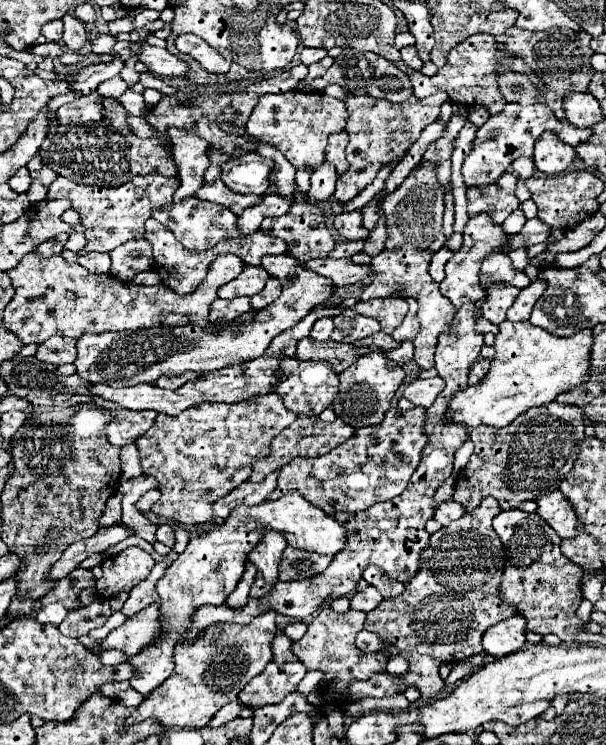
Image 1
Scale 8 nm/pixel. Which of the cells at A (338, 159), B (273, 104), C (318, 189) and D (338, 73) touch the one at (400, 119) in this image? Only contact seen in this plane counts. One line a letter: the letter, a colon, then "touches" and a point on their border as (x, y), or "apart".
A: touches (345, 153)
B: touches (348, 114)
C: touches (334, 185)
D: touches (381, 98)

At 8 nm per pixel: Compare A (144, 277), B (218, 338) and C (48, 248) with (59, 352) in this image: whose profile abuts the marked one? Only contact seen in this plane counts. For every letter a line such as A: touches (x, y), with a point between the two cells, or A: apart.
A: apart
B: touches (76, 349)
C: apart

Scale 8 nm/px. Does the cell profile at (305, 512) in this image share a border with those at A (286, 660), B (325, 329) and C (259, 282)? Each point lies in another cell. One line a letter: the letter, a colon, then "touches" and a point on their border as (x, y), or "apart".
A: apart
B: apart
C: apart

